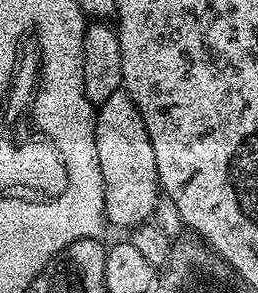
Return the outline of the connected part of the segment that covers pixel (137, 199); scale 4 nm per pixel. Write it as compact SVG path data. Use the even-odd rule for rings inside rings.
M124 88L115 91L107 103L100 105L96 114L96 151L99 171L103 171L105 220L110 226L118 225L121 229L132 231L156 214L157 203L163 197L159 171L155 167L155 147L151 147L139 107Z

